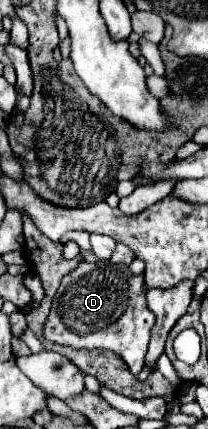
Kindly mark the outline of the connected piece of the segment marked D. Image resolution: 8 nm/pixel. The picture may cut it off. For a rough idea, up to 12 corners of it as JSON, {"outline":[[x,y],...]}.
{"outline":[[79,262],[45,338],[145,364],[153,312],[143,274]]}

